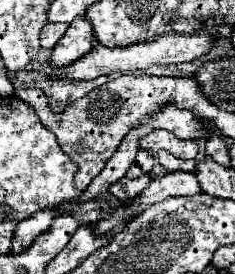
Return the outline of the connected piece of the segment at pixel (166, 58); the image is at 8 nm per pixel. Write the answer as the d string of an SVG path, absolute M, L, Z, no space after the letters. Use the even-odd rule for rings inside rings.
M164 35L164 37L158 37L156 41L152 43L140 43L140 45L130 45L130 47L124 47L124 49L108 49L104 45L96 45L88 55L84 55L80 61L56 71L56 73L50 73L52 77L66 77L66 79L94 79L98 75L104 75L104 73L132 73L132 71L142 71L146 69L148 65L154 65L154 63L162 63L162 65L168 65L168 63L186 63L186 61L192 61L200 55L204 55L212 43L214 43L216 37L210 37L210 35Z

